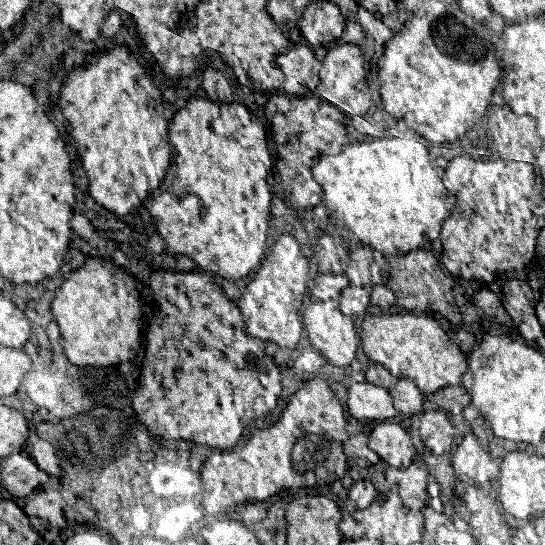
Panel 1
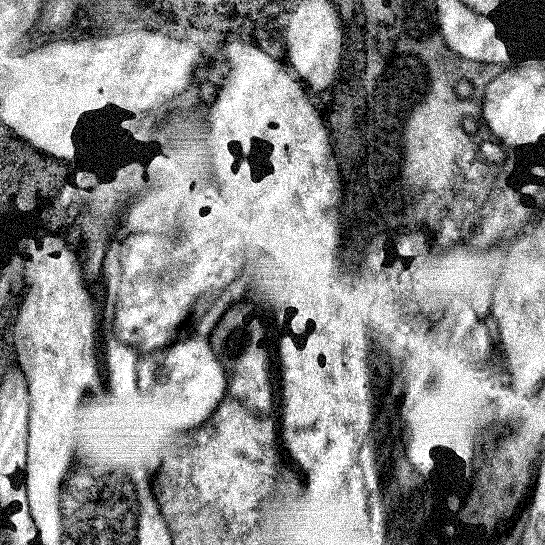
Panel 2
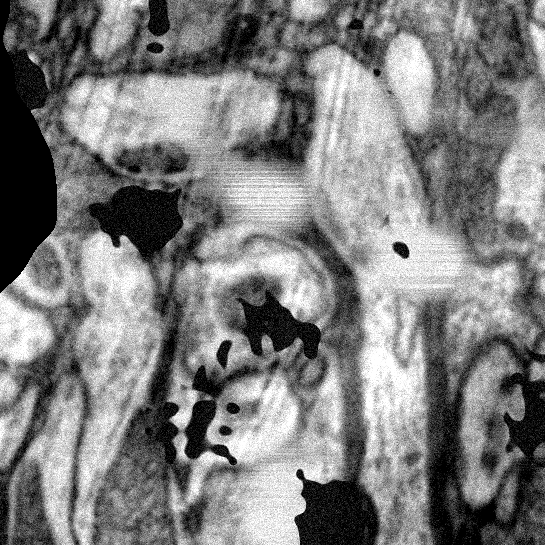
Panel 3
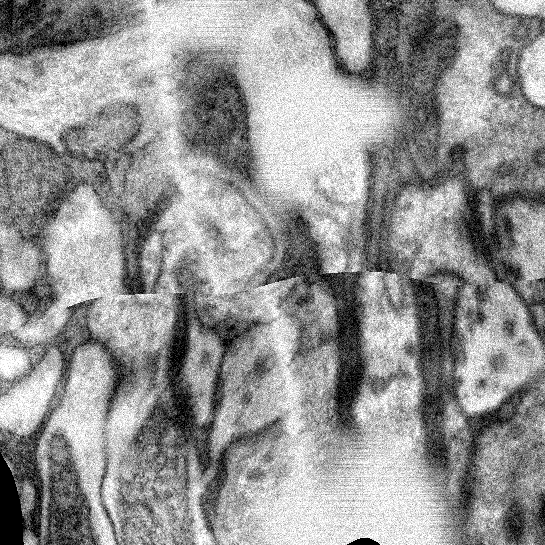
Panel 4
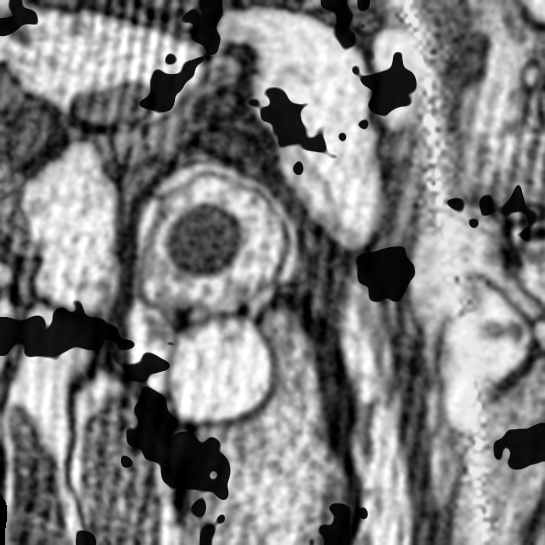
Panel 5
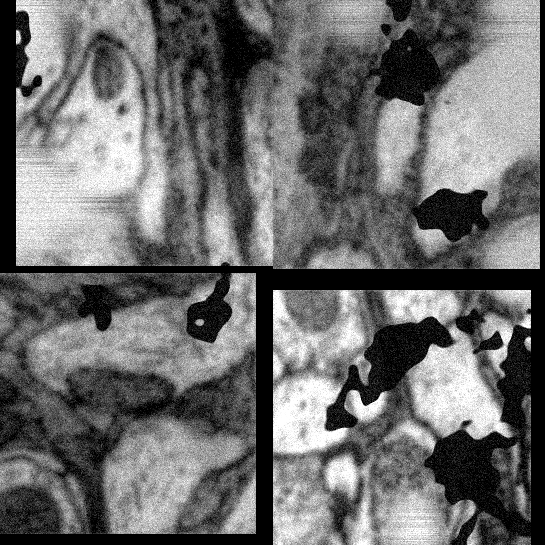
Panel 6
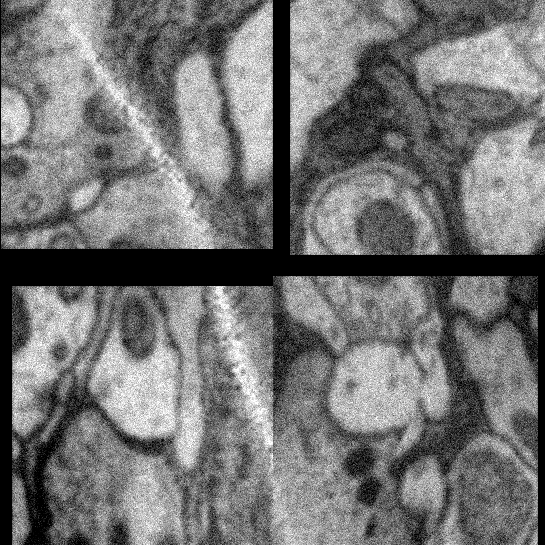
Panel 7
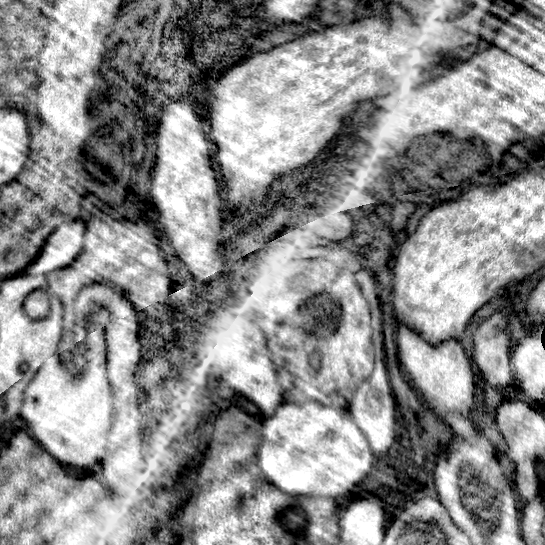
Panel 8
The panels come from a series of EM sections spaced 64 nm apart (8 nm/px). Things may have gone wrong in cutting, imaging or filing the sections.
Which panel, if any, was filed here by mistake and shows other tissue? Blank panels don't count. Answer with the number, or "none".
1

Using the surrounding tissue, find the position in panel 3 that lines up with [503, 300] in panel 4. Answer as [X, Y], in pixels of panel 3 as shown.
[506, 361]

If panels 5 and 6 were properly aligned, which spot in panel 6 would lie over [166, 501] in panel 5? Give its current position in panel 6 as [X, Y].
[358, 516]

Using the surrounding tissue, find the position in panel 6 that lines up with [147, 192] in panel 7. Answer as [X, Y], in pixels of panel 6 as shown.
[340, 254]

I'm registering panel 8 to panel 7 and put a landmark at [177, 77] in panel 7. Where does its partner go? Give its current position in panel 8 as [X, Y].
[163, 113]

